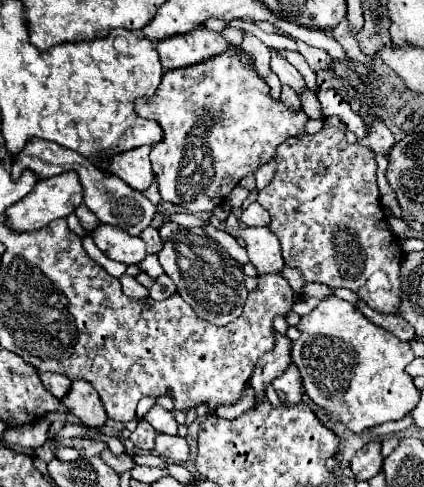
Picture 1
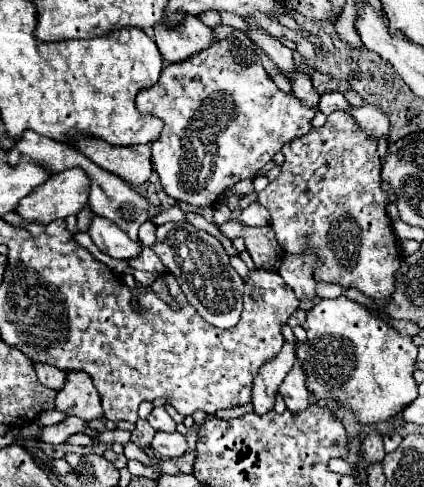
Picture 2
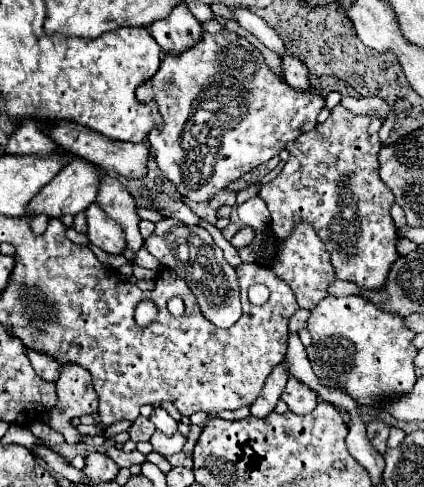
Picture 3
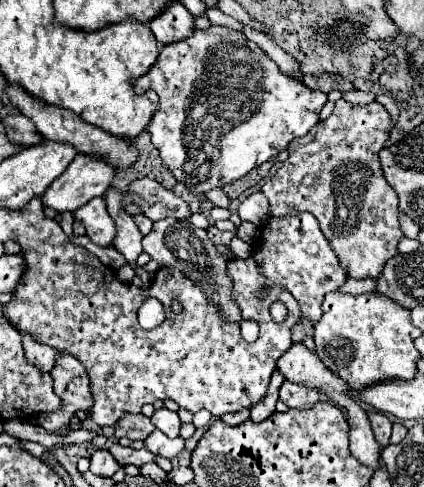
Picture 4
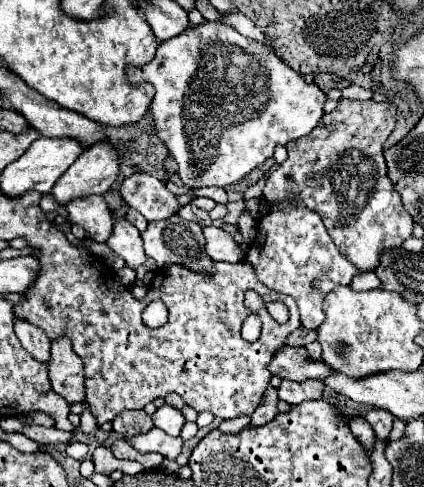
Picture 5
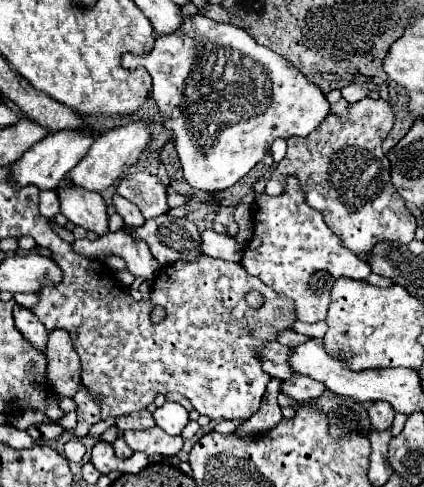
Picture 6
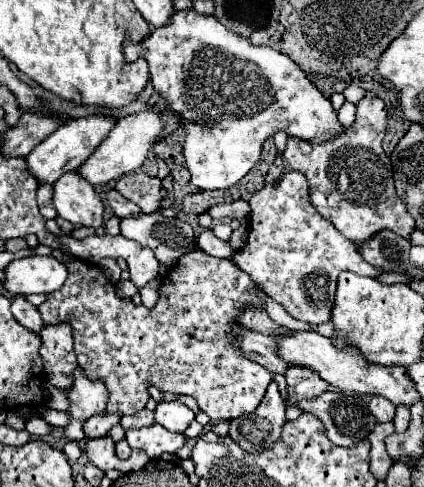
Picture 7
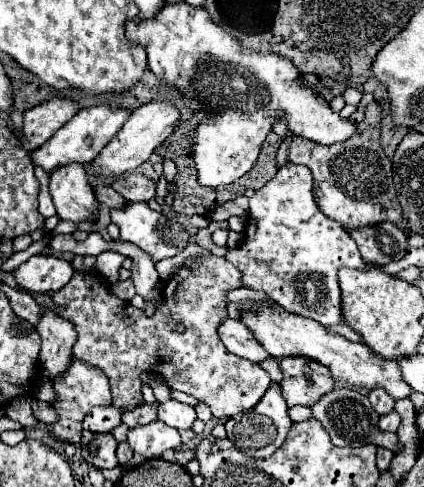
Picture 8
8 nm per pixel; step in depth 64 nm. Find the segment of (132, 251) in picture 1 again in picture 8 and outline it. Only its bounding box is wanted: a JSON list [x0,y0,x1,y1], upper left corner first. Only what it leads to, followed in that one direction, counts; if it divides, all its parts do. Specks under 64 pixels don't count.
[50,164,98,224]

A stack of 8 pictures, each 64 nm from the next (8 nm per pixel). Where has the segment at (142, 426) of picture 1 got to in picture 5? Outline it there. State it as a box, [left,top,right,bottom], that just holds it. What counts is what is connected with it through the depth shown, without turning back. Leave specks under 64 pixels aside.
[112,410,154,438]

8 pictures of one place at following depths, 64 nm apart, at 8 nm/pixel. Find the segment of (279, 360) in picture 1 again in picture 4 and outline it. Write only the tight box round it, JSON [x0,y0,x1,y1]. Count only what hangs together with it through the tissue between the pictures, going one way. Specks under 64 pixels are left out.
[250,370,286,422]

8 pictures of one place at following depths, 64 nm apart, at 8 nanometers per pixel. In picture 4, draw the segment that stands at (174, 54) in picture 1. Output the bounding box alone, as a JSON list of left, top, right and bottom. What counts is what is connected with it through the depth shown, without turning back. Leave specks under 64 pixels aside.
[148,4,194,44]

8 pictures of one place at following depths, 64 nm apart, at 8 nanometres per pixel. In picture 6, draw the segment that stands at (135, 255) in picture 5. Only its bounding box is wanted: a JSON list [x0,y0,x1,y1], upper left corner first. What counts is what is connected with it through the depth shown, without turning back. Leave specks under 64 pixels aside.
[72,228,160,280]

